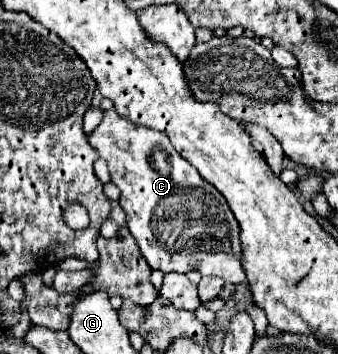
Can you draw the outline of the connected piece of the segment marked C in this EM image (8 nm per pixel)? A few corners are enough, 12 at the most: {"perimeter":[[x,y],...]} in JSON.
{"perimeter":[[165,134],[89,136],[151,268],[247,282],[233,212]]}

